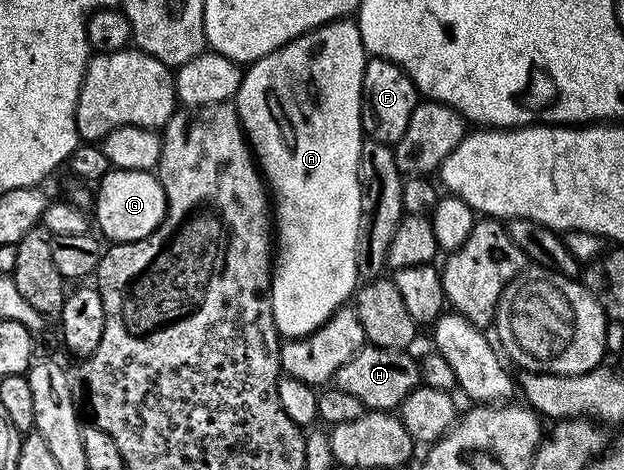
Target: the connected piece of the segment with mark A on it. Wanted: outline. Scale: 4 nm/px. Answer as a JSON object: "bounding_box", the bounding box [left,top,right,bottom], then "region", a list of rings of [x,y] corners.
{"bounding_box":[233,17,368,340],"region":[[[347,17],[336,19],[333,23],[314,27],[312,31],[298,35],[291,43],[277,48],[273,53],[250,64],[243,72],[243,80],[233,100],[239,109],[239,121],[243,125],[248,144],[261,168],[261,174],[269,188],[270,198],[273,200],[273,223],[277,228],[277,250],[273,255],[271,272],[271,304],[273,305],[273,321],[284,340],[299,339],[302,335],[313,333],[333,312],[344,306],[357,290],[359,274],[357,273],[355,250],[359,236],[361,197],[363,196],[363,190],[359,184],[359,158],[361,157],[361,145],[365,138],[361,105],[363,104],[363,70],[368,58],[368,52],[363,49],[358,22]]]}

